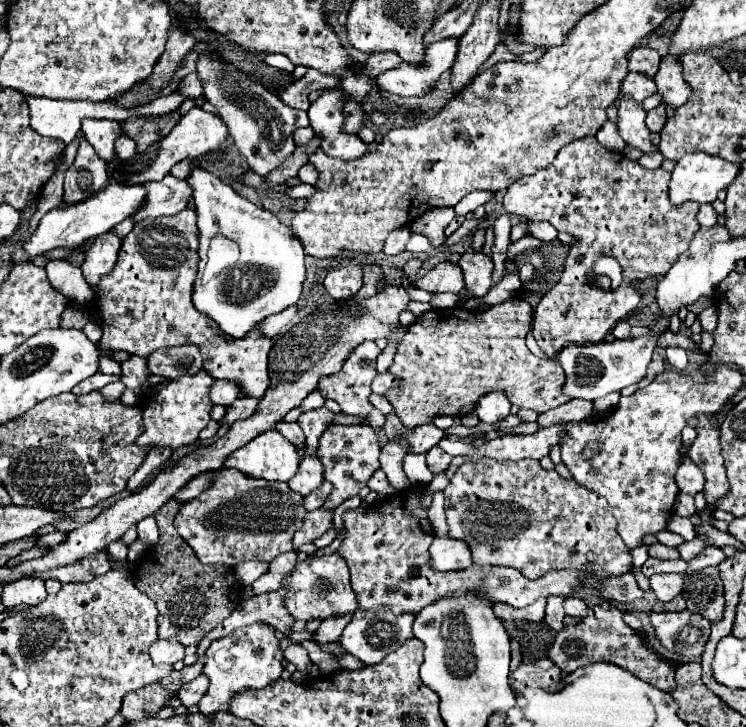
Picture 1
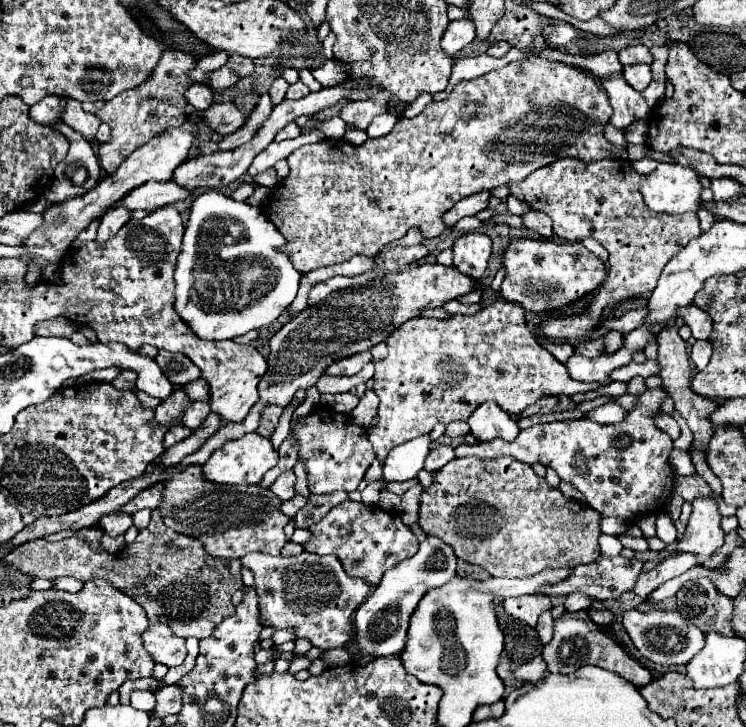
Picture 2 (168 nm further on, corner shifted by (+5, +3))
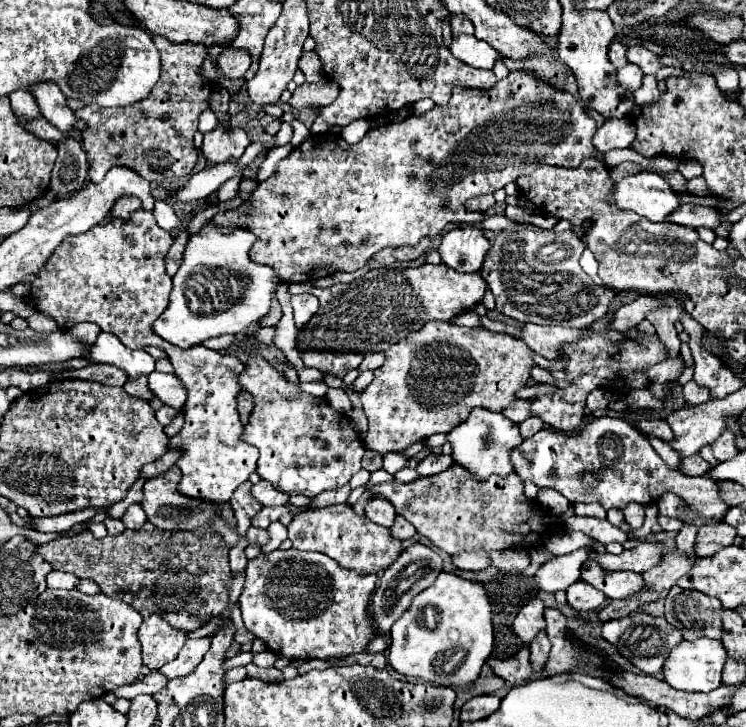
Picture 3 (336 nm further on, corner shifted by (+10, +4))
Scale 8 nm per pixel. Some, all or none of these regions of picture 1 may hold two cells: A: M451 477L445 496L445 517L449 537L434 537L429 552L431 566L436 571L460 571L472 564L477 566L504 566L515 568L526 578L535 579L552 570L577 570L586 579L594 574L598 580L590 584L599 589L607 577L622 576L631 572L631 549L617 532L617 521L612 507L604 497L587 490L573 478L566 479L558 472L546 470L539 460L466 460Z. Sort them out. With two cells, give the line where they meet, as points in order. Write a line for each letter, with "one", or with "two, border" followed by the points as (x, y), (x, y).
A: two, border (449, 537), (461, 539), (467, 545), (471, 552), (473, 563)

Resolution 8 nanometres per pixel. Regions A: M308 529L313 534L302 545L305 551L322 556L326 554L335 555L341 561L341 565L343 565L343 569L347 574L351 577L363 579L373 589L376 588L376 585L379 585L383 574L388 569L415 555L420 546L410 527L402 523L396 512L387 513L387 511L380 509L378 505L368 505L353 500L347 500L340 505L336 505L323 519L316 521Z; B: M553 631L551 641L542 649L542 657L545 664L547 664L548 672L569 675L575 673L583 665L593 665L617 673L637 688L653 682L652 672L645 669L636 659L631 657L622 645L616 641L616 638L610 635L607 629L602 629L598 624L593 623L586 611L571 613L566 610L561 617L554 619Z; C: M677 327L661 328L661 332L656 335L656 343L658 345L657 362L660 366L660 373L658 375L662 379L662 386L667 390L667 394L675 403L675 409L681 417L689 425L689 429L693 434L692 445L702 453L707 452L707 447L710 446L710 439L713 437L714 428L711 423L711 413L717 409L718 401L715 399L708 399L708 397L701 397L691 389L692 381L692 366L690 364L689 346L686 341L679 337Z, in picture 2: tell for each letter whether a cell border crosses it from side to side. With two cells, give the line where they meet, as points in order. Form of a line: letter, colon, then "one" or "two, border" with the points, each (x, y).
A: one
B: one
C: one

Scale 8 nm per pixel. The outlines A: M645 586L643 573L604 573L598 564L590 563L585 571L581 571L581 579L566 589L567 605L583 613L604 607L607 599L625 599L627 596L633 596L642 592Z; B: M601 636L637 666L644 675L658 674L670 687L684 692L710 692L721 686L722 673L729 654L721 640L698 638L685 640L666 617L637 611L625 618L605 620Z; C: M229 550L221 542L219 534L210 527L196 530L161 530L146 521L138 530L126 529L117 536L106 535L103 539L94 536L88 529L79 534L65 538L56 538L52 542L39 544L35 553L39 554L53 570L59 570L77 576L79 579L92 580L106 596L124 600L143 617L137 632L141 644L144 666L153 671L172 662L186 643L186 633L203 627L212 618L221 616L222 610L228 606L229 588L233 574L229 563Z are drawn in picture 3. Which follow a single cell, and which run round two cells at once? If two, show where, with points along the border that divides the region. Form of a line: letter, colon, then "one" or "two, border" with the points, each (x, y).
A: two, border (581, 579), (599, 589), (607, 598)
B: two, border (683, 639), (667, 655), (661, 676)
C: two, border (143, 618), (152, 614), (157, 615), (185, 633)

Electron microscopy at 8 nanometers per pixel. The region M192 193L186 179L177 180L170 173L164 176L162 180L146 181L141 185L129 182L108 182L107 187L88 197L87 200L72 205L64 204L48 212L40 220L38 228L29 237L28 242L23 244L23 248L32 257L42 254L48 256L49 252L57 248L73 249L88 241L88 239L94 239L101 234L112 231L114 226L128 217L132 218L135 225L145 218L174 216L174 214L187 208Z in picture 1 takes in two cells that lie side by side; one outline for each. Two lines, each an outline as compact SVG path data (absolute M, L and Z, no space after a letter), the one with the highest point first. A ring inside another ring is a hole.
M170 173L162 180L146 181L141 185L145 189L146 196L143 205L132 214L134 225L145 218L174 216L187 208L188 200L193 193L186 179L177 180Z
M108 182L107 187L88 197L83 202L72 205L62 205L59 208L52 209L40 220L38 228L28 242L23 244L24 250L30 256L49 255L49 252L57 248L75 248L83 244L88 239L94 239L101 234L112 231L112 228L120 224L122 220L132 217L134 212L138 211L140 205L143 205L146 196L142 185Z

